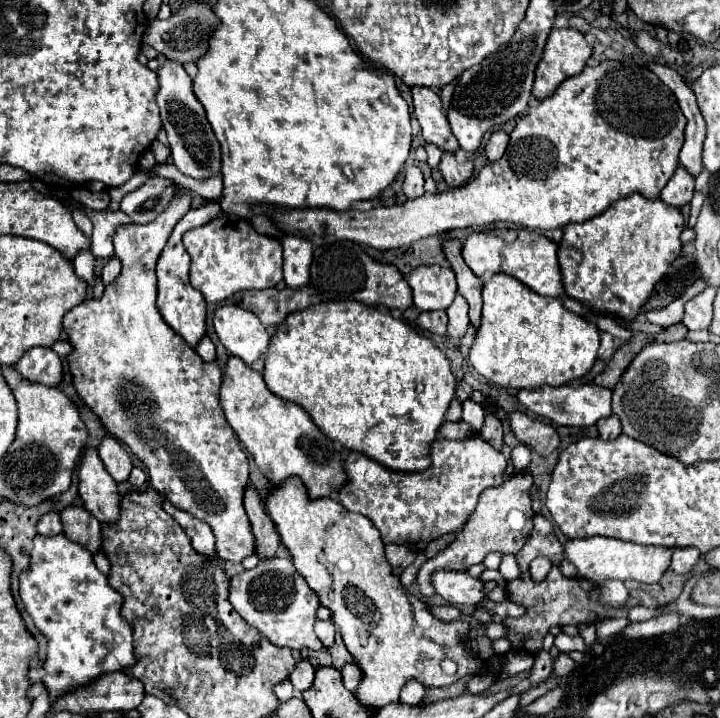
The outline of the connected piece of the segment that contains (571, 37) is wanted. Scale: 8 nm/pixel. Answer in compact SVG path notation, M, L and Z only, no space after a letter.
M552 28L536 66L532 94L540 100L550 96L562 80L578 74L590 56L592 46L582 32L574 28Z

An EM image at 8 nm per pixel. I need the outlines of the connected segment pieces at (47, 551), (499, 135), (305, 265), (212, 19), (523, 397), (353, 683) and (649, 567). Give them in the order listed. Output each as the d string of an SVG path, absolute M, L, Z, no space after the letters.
M64 532L56 536L38 534L34 538L30 568L20 576L20 598L38 630L48 638L44 684L54 698L72 690L74 684L92 682L100 674L116 672L136 662L132 648L132 626L120 614L122 596L108 586L108 578L94 566L92 554L82 544L74 544Z
M496 130L492 136L490 136L490 140L486 142L486 156L488 156L488 162L492 162L492 160L498 160L502 154L504 154L504 150L506 150L506 146L508 146L508 134L504 132L504 130Z
M286 234L284 246L284 282L290 288L302 288L310 282L310 264L314 244L308 238Z
M190 2L178 14L170 16L168 20L154 20L152 30L148 26L148 30L144 34L144 42L148 46L152 46L158 52L158 56L164 56L168 60L174 60L180 64L196 62L206 52L210 32L216 24L218 24L218 20L216 20L216 16L212 16L212 10L206 4Z
M596 384L542 386L542 388L532 388L532 390L520 390L518 392L518 402L522 406L526 406L526 410L530 410L532 414L548 418L558 426L578 426L578 428L594 426L600 418L610 416L612 414L610 398L612 398L612 390L596 386Z
M346 664L342 668L342 680L344 680L344 686L350 690L350 692L356 692L356 688L360 686L360 680L362 678L362 672L360 672L360 666L358 664Z
M592 536L584 540L566 540L564 542L564 558L576 566L578 576L590 582L604 582L604 580L638 580L654 584L660 580L664 570L670 566L672 548L660 546L642 546L642 544L626 544L622 540L612 540L606 536Z

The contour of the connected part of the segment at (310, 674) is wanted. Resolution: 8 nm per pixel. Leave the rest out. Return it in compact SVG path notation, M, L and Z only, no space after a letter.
M300 660L296 664L296 668L294 668L294 672L290 674L290 680L292 680L296 692L308 690L312 686L312 682L314 682L314 674L316 674L314 666L308 660Z

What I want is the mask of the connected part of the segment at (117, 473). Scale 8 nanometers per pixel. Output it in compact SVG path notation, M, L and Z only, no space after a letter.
M106 434L98 446L98 456L102 458L106 470L116 482L128 480L130 470L132 470L132 460L124 444L120 444L120 440L116 440L112 434Z

